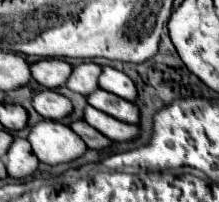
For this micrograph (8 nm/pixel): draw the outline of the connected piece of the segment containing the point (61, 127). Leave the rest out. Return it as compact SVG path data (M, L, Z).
M42 119L30 129L28 141L34 155L48 165L68 163L86 151L86 143L64 123Z

